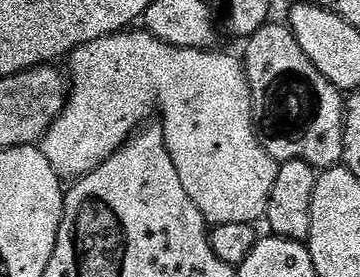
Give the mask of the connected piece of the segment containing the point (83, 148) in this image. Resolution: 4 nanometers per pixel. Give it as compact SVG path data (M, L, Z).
M124 29L117 35L106 35L97 41L89 41L83 47L76 47L70 52L71 75L69 71L69 94L67 103L63 106L63 112L53 121L53 125L48 129L47 134L41 140L41 150L43 156L53 165L53 169L60 177L75 175L82 177L95 171L113 153L117 153L123 148L123 144L140 130L143 118L150 113L151 107L159 106L163 110L163 119L161 126L163 136L167 142L169 153L173 157L173 165L177 165L177 177L181 177L181 185L185 185L185 193L193 197L193 205L201 209L201 213L207 218L208 224L211 225L229 225L230 223L254 223L258 224L266 216L269 197L273 189L273 181L279 172L279 163L259 141L259 132L255 129L255 117L251 114L251 90L247 84L247 72L243 70L243 64L238 58L231 55L222 55L219 49L189 49L188 47L174 47L165 41L155 39L146 29Z

